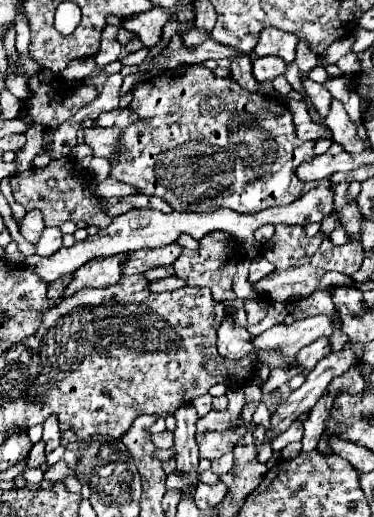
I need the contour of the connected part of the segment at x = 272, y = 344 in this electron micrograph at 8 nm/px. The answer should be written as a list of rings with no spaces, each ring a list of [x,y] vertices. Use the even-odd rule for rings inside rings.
[[[321,314],[321,316],[305,318],[305,320],[295,320],[291,326],[277,324],[261,332],[259,336],[253,336],[251,344],[255,346],[255,350],[271,350],[271,352],[281,354],[287,368],[293,368],[297,352],[303,346],[315,342],[317,338],[329,336],[335,322],[339,322],[337,314],[335,314],[335,320]]]

